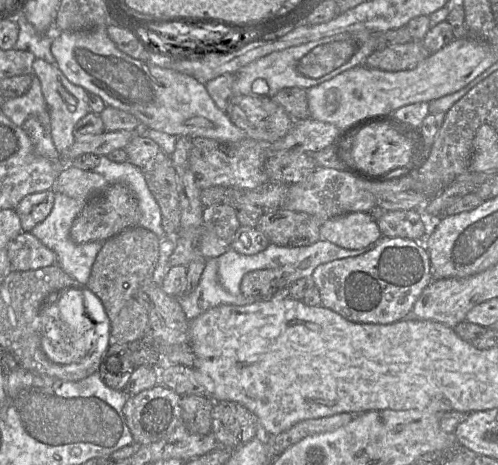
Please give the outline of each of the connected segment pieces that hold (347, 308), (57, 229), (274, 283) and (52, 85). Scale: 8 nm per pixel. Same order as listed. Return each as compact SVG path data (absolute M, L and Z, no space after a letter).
M381 237L379 244L362 255L334 260L316 267L312 274L321 295L321 306L357 323L391 324L406 318L422 291L432 279L431 261L427 250L408 238Z
M56 191L54 205L50 214L45 220L37 224L30 231L46 247L51 249L56 254L56 264L82 285L87 284L95 258L104 243L102 241L94 241L77 244L70 237L70 228L72 223L81 212L85 203L86 201L81 201Z
M282 268L255 270L245 274L241 280L240 292L245 297L270 300L286 292L286 273Z
M36 58L33 62L33 75L37 76L47 108L50 115L51 135L54 146L61 156L63 156L75 141L73 134L76 123L91 112L87 91L71 81L69 81L56 64Z

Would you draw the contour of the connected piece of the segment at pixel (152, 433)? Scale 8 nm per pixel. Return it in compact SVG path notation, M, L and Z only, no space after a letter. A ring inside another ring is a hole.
M162 384L129 396L123 413L134 442L139 445L157 442L182 423L180 398Z

